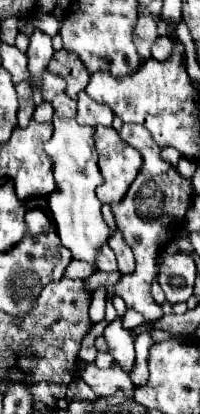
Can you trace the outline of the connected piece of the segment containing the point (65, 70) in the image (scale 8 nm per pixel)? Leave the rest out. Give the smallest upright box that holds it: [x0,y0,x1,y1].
[49,51,89,99]

